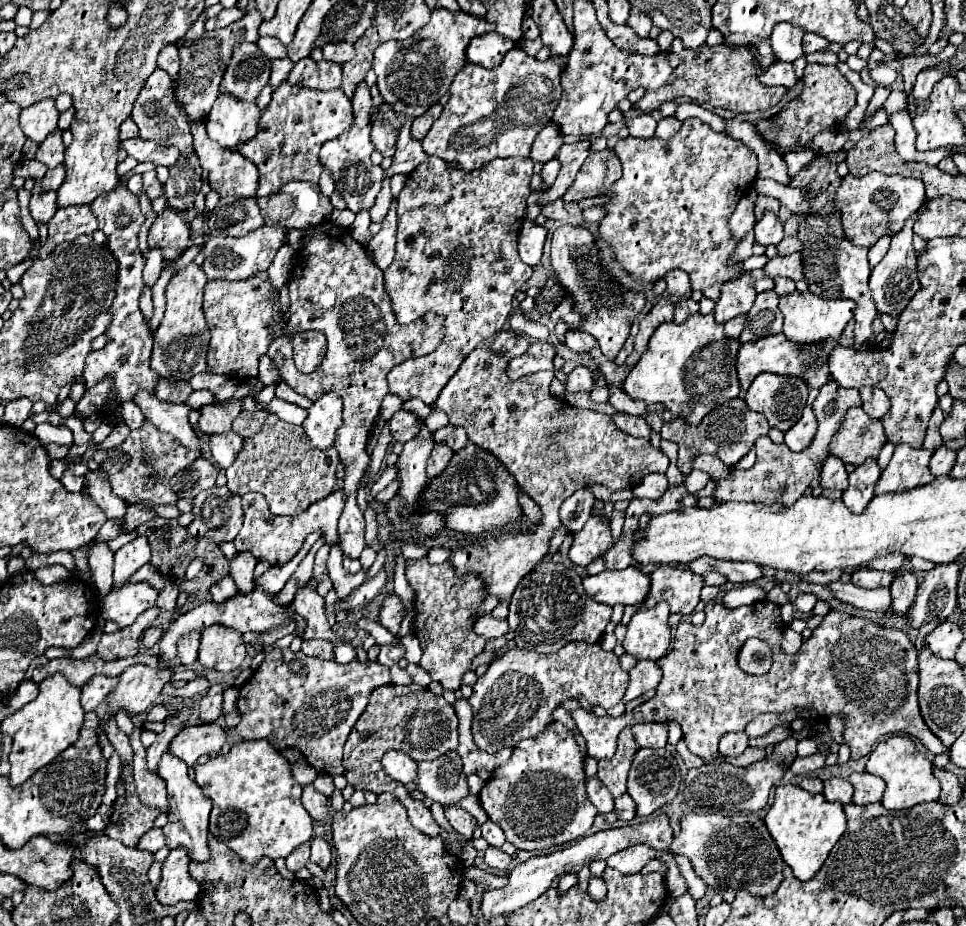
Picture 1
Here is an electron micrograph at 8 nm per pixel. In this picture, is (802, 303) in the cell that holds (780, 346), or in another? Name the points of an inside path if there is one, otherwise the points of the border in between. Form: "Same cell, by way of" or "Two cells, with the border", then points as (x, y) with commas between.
Two cells, with the border (783, 331), (789, 340), (798, 344), (832, 342), (843, 333), (845, 326), (853, 319)

